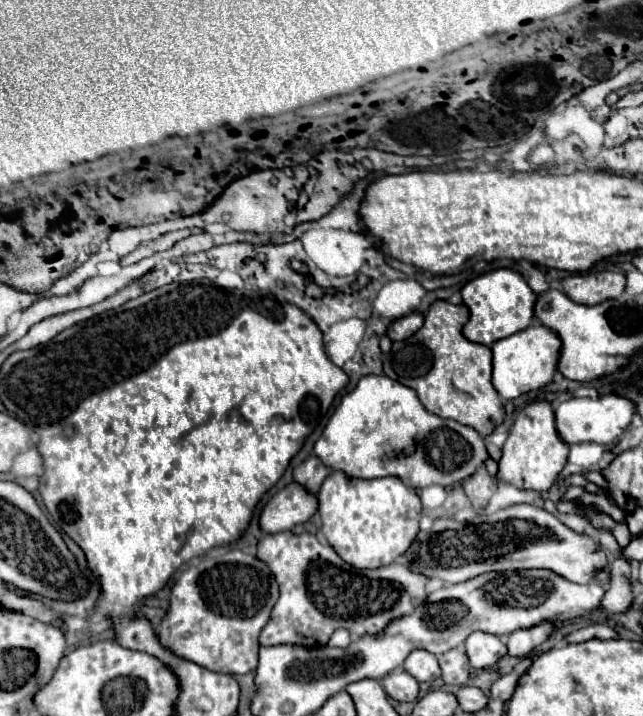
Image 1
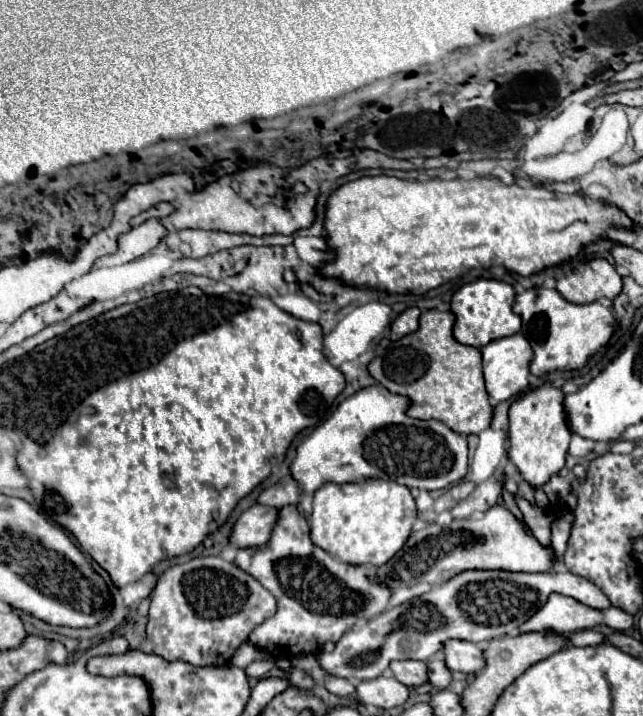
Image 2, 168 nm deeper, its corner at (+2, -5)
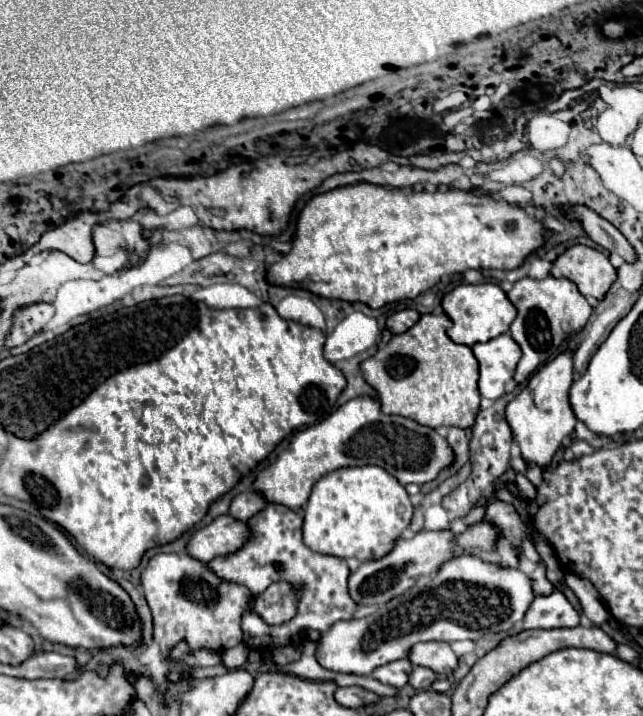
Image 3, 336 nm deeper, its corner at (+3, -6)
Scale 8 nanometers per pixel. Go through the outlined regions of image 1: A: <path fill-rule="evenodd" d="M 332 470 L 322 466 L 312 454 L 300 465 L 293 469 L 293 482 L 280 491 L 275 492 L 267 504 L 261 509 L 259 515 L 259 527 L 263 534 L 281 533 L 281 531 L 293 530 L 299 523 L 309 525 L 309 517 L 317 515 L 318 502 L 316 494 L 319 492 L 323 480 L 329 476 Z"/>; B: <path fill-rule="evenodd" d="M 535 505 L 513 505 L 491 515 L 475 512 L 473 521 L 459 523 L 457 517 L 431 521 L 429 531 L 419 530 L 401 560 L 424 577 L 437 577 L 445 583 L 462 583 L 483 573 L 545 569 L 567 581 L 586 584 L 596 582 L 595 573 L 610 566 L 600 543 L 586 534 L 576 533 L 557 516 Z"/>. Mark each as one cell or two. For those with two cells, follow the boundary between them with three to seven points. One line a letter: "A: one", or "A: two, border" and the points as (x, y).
A: two, border (293, 481), (307, 493), (315, 495)
B: one

